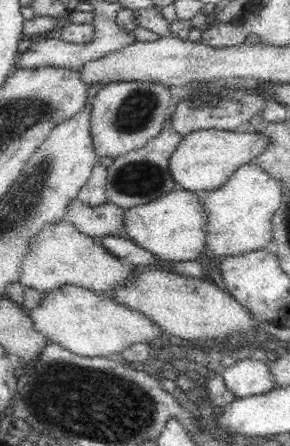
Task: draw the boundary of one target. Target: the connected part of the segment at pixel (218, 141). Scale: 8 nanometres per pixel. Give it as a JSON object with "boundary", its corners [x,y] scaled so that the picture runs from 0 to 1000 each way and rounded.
{"boundary":[[[834,287],[817,294],[769,294],[748,289],[659,296],[631,305],[624,323],[603,332],[583,381],[597,404],[652,430],[703,433],[769,422],[783,404],[831,377],[872,365],[928,327],[928,307],[907,303],[893,289]]]}

